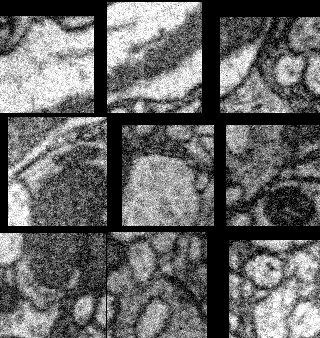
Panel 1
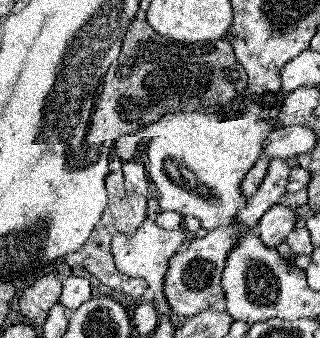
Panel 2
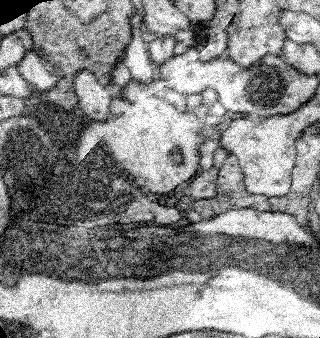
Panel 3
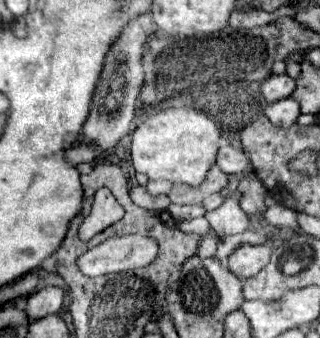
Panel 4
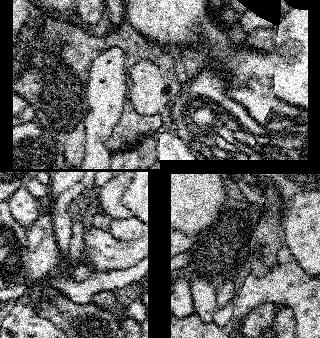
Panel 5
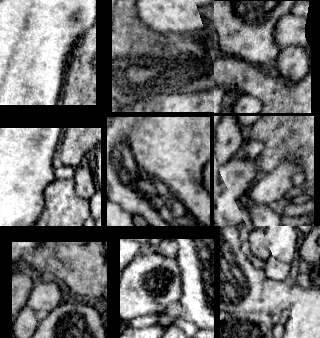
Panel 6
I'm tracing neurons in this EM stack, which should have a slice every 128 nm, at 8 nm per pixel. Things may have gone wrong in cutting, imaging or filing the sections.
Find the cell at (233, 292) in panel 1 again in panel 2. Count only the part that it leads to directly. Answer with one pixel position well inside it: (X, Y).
(300, 241)

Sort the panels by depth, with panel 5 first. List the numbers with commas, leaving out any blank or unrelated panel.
5, 4, 1, 3, 2, 6

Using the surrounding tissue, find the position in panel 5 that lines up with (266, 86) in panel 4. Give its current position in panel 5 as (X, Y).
(207, 300)

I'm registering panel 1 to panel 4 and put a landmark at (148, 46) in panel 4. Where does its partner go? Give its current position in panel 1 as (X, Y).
(43, 167)

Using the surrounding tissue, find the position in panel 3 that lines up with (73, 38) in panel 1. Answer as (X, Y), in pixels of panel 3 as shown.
(169, 322)

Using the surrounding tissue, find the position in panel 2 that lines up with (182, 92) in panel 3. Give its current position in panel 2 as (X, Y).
(235, 198)

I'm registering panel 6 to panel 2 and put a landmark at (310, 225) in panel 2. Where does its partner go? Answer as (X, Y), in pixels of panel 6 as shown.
(251, 200)

